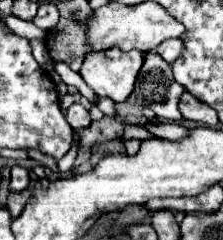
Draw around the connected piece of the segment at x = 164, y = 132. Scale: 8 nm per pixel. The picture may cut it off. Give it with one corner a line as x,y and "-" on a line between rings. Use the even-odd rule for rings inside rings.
160,121
160,123
146,123
144,125
146,131
154,137
162,137
162,139
170,139
170,141
176,141
176,139
182,139
186,135
186,127
178,125
178,123
168,123
168,121

